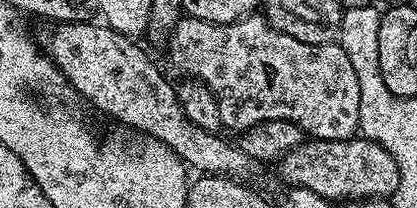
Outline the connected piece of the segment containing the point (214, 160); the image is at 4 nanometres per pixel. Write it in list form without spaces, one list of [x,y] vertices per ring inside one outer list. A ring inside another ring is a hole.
[[[97,21],[58,23],[43,42],[43,50],[69,82],[93,107],[118,119],[125,129],[150,135],[167,145],[181,162],[197,173],[245,177],[259,170],[257,160],[247,157],[236,142],[220,139],[220,134],[199,129],[183,113],[177,87],[165,80],[165,75],[153,64],[153,59],[134,41],[118,31],[112,31]]]

